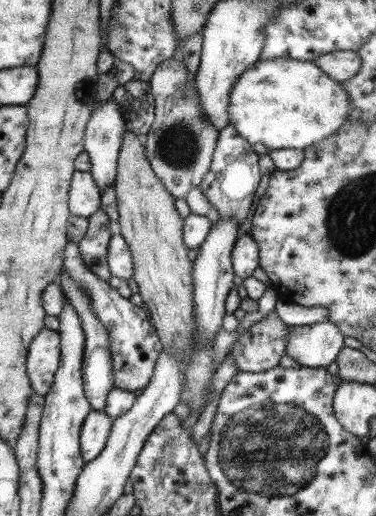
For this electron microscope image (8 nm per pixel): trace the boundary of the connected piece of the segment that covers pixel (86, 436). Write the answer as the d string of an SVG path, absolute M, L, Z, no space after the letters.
M93 411L85 417L78 434L81 458L92 461L105 447L112 420L103 411Z

